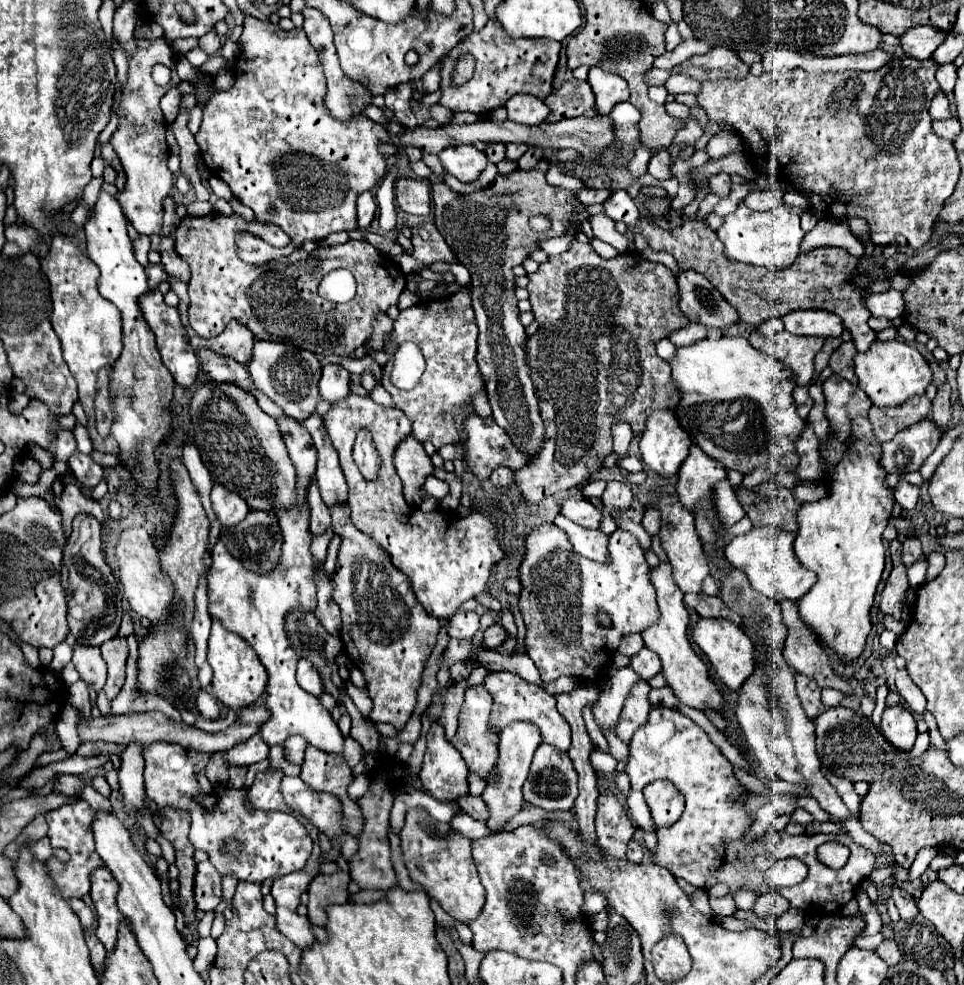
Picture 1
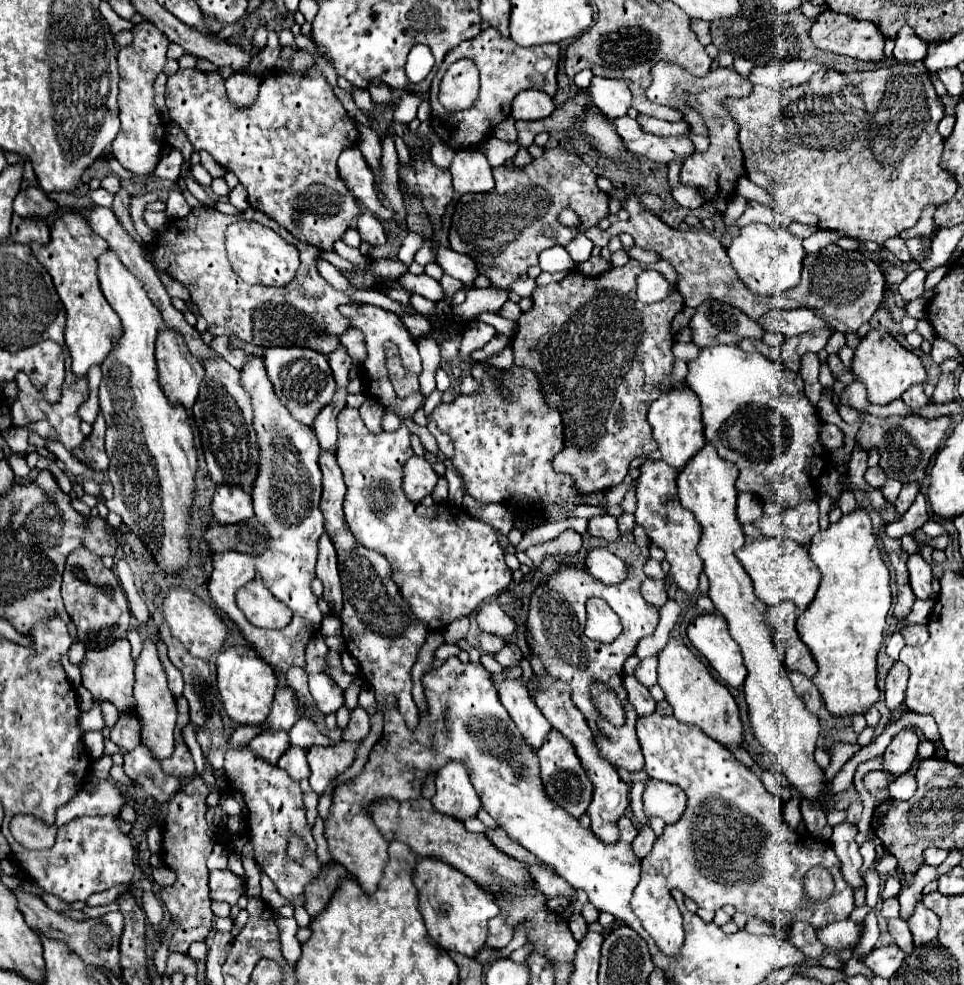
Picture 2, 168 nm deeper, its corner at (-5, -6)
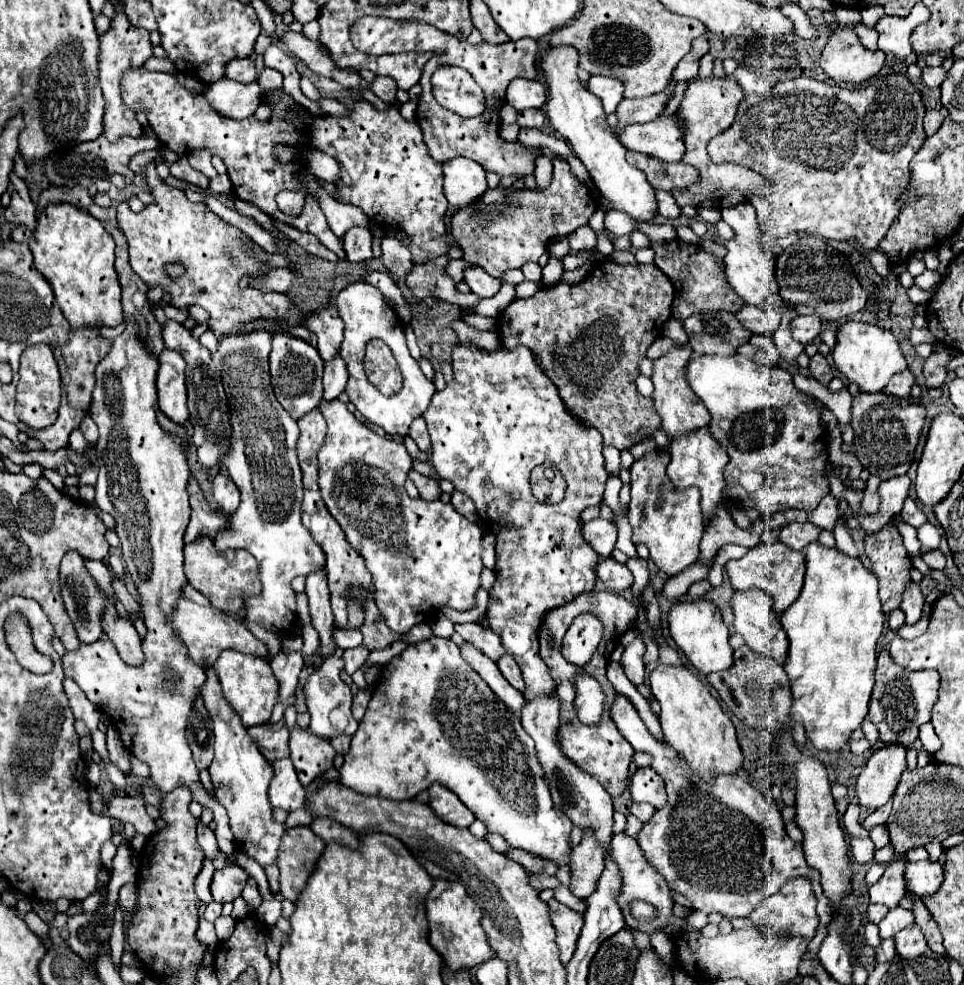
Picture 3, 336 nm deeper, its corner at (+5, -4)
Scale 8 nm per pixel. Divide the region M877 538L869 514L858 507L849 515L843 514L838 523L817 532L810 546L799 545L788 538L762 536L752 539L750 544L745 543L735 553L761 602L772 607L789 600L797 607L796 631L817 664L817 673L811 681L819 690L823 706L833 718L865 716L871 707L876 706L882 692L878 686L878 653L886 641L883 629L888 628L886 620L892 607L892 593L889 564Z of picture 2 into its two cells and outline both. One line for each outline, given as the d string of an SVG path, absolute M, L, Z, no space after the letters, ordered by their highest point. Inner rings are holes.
M858 507L849 515L843 514L838 523L817 532L808 546L809 556L821 573L821 581L813 601L798 614L796 631L817 664L817 673L811 681L819 690L823 706L833 718L865 716L871 707L876 706L882 692L878 686L878 653L886 641L883 629L888 628L886 620L892 607L892 593L889 564L877 538L869 514Z
M762 536L756 540L752 539L750 544L745 543L744 547L736 551L735 556L751 578L756 597L768 607L778 605L783 600L789 600L795 604L800 613L807 609L815 598L821 573L809 556L808 546L799 545L788 538L775 539Z

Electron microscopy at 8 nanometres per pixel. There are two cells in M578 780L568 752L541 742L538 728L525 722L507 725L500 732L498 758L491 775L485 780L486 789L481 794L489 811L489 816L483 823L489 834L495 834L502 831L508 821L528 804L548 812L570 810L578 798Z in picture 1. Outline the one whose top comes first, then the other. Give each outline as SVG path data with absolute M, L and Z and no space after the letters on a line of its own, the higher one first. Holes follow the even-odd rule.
M514 722L500 732L498 758L491 775L485 780L486 789L481 794L489 811L488 818L483 822L489 834L502 831L508 821L526 806L523 798L523 783L527 779L532 758L539 745L541 745L540 730L530 723Z
M541 742L532 758L529 772L523 783L523 798L526 805L540 807L544 811L570 810L578 798L578 774L568 752L562 752L552 745Z

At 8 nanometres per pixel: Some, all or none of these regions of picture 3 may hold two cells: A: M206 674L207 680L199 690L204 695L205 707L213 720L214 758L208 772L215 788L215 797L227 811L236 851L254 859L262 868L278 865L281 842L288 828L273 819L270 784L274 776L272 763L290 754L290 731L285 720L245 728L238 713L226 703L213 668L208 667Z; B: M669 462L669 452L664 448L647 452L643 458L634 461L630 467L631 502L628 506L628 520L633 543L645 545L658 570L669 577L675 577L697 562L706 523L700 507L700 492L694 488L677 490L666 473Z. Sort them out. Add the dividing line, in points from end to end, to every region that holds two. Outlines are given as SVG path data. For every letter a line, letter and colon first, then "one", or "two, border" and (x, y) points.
A: two, border (248, 728), (248, 734), (254, 744), (271, 764)
B: one

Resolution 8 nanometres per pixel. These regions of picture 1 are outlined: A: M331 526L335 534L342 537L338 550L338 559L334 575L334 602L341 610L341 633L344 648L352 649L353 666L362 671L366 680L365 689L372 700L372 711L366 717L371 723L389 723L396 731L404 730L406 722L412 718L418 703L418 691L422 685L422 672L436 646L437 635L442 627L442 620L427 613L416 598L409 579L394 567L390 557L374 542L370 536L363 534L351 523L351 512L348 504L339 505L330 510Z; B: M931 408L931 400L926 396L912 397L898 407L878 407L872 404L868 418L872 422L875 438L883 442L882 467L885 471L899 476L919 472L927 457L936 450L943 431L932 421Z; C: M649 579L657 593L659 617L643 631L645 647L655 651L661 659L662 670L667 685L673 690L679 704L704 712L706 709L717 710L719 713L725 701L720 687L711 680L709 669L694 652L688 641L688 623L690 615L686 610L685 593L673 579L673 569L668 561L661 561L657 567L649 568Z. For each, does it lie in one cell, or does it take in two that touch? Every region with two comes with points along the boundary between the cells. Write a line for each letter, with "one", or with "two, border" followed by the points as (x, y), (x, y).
A: one
B: two, border (930, 418), (928, 417), (903, 430), (899, 430), (889, 440), (883, 442)
C: one

